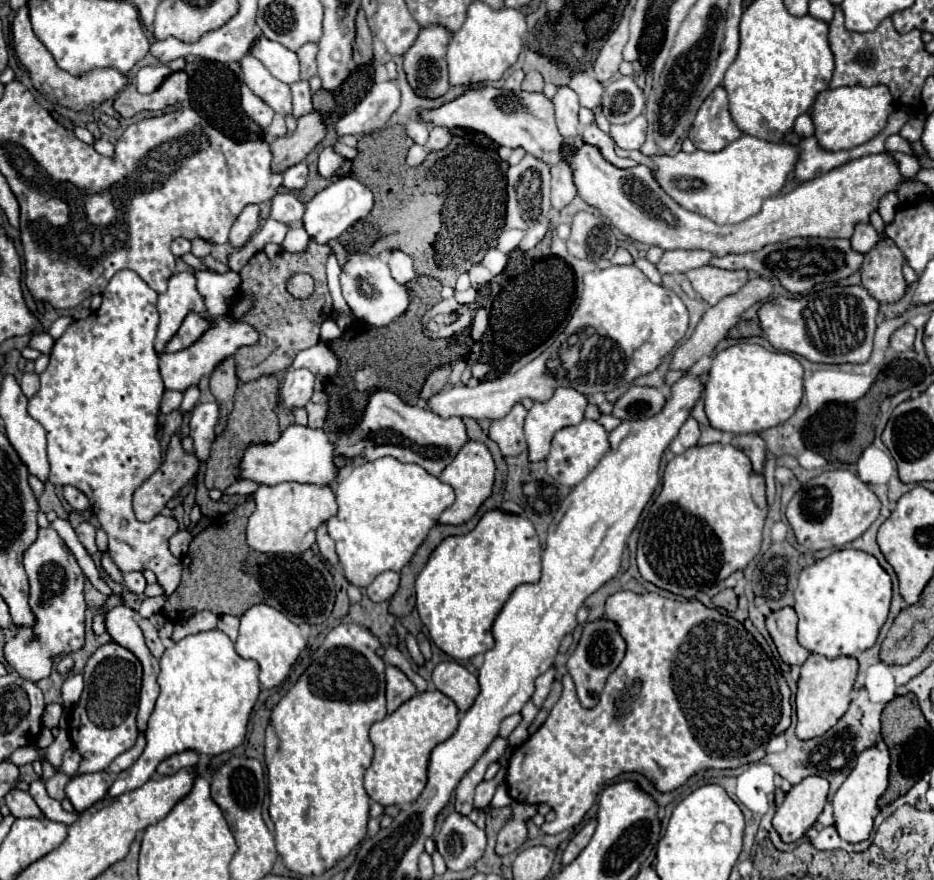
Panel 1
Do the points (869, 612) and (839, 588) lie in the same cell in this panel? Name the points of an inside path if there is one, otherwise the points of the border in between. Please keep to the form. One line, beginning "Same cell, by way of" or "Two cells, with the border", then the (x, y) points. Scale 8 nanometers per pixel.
Same cell, by way of (856, 596)

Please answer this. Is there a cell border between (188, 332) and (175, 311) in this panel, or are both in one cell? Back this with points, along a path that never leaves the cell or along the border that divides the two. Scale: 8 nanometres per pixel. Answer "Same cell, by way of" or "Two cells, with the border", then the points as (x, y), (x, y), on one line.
Two cells, with the border (164, 352), (166, 344), (177, 333), (181, 323), (189, 313), (198, 313), (205, 316)

